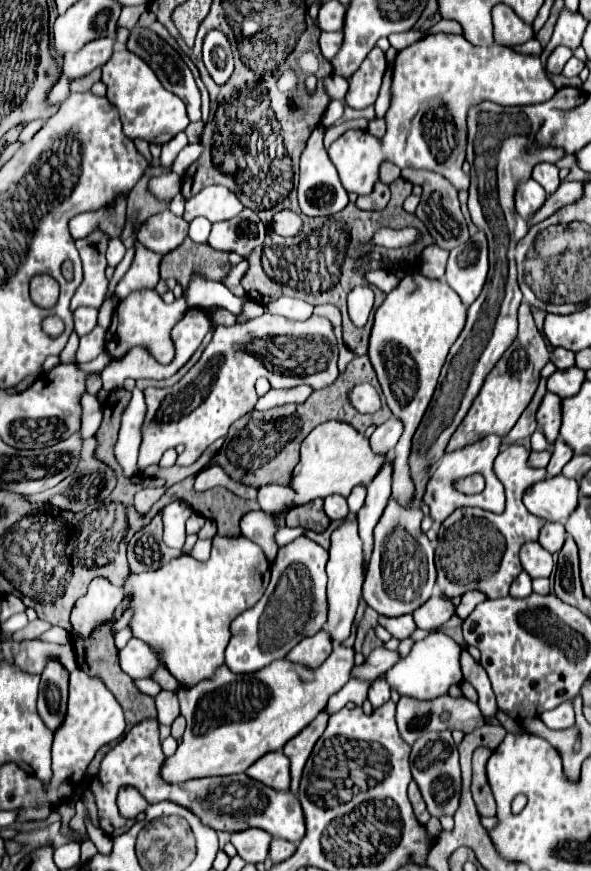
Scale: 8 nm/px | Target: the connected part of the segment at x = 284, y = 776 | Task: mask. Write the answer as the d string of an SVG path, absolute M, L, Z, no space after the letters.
M268 752L260 760L256 760L248 770L248 776L260 780L262 784L276 788L276 790L290 790L290 772L288 772L288 758L284 752Z

